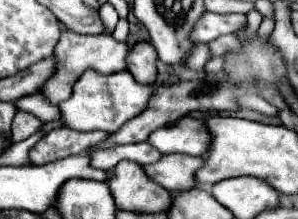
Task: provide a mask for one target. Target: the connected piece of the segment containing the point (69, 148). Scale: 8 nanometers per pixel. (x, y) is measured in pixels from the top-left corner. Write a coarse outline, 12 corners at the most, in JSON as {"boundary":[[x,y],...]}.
{"boundary":[[53,129],[29,151],[29,163],[45,165],[85,153],[105,131]]}

